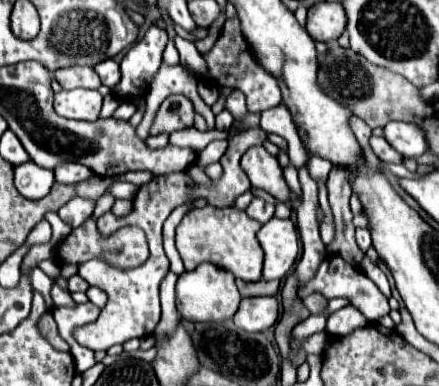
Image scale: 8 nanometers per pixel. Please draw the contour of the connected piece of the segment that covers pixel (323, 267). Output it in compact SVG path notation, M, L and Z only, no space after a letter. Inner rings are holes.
M328 255L328 257L320 263L316 275L314 275L306 285L302 285L302 287L298 289L300 299L306 299L306 297L312 295L312 293L320 293L320 295L326 297L326 299L334 299L334 297L350 299L350 305L354 305L354 307L356 307L366 319L370 319L370 321L376 321L376 319L380 319L380 317L384 317L384 315L390 313L388 299L386 299L384 293L376 287L376 283L374 283L366 273L362 273L358 267L354 267L352 263L346 263L346 261L344 261L342 257L338 257L338 255Z

